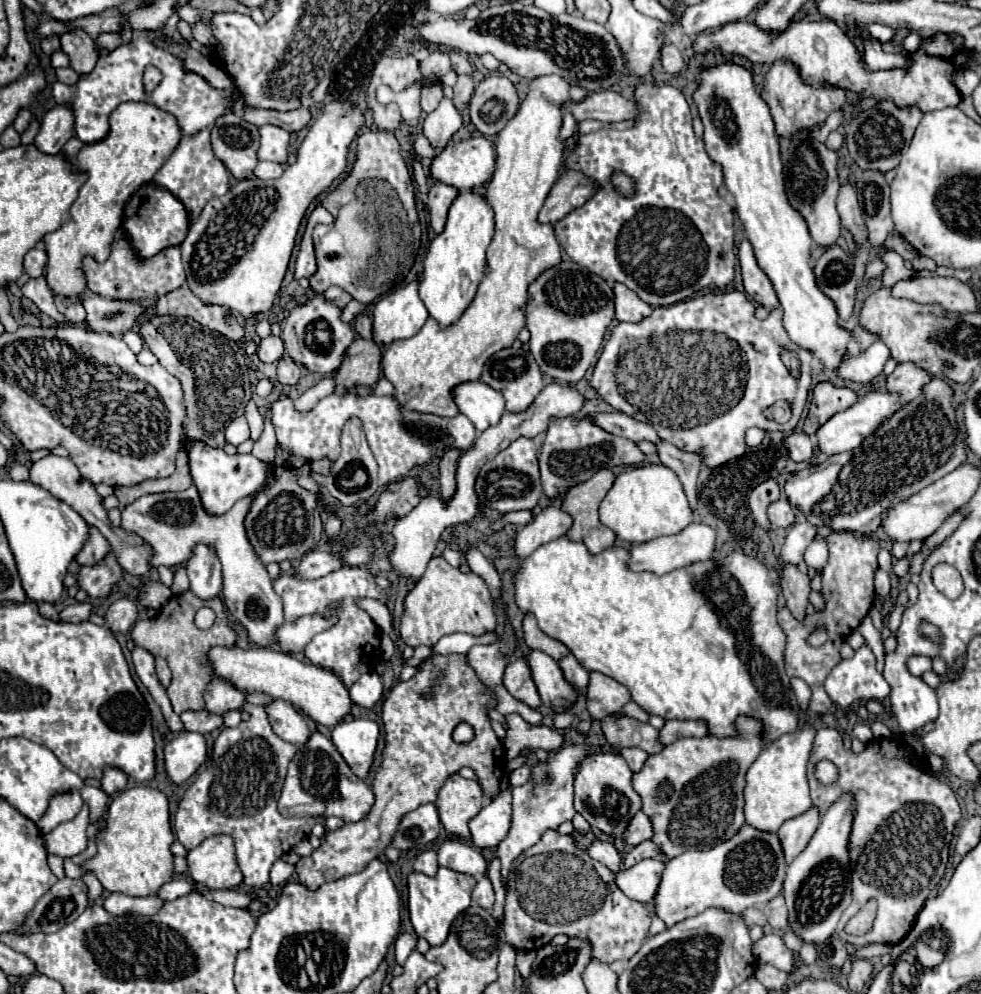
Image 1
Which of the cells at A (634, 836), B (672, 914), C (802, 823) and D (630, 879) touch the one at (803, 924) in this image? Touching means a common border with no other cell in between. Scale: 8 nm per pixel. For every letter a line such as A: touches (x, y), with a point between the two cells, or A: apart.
A: apart
B: touches (784, 878)
C: touches (809, 840)
D: apart

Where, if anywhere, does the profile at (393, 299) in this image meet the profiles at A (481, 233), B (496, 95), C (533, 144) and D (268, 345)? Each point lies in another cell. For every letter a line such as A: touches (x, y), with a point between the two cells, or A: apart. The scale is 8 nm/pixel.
A: touches (422, 300)
B: apart
C: touches (409, 336)
D: apart

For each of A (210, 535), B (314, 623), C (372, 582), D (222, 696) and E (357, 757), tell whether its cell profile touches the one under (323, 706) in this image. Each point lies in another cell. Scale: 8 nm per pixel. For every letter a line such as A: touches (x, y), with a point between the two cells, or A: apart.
A: touches (263, 646)
B: touches (287, 652)
C: touches (329, 670)
D: touches (232, 683)
E: touches (340, 721)

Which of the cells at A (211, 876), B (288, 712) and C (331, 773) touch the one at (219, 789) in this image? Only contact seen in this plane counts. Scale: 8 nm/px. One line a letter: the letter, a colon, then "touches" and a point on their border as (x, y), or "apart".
A: touches (235, 851)
B: touches (275, 732)
C: touches (281, 792)

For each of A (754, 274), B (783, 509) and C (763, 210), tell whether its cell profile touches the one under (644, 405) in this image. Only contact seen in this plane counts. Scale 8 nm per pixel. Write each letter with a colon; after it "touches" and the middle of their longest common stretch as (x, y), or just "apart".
A: touches (749, 298)
B: apart
C: touches (790, 339)

